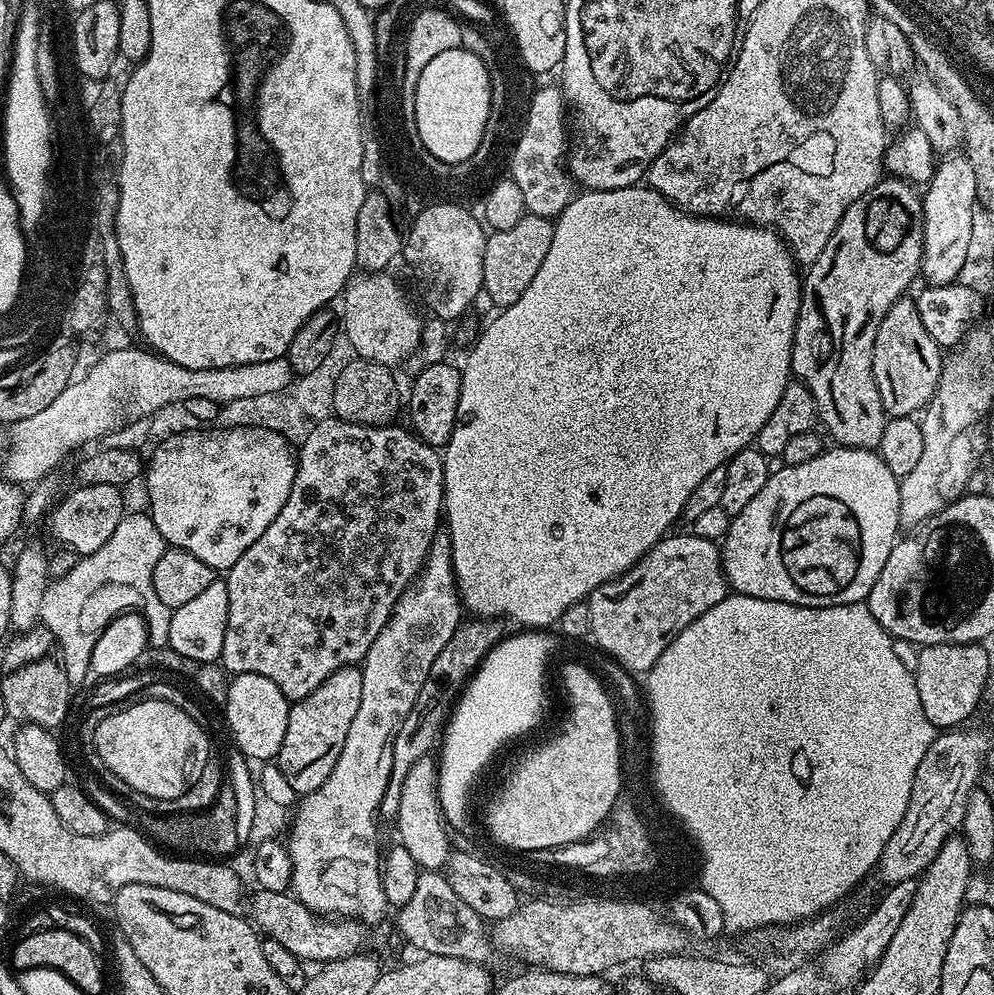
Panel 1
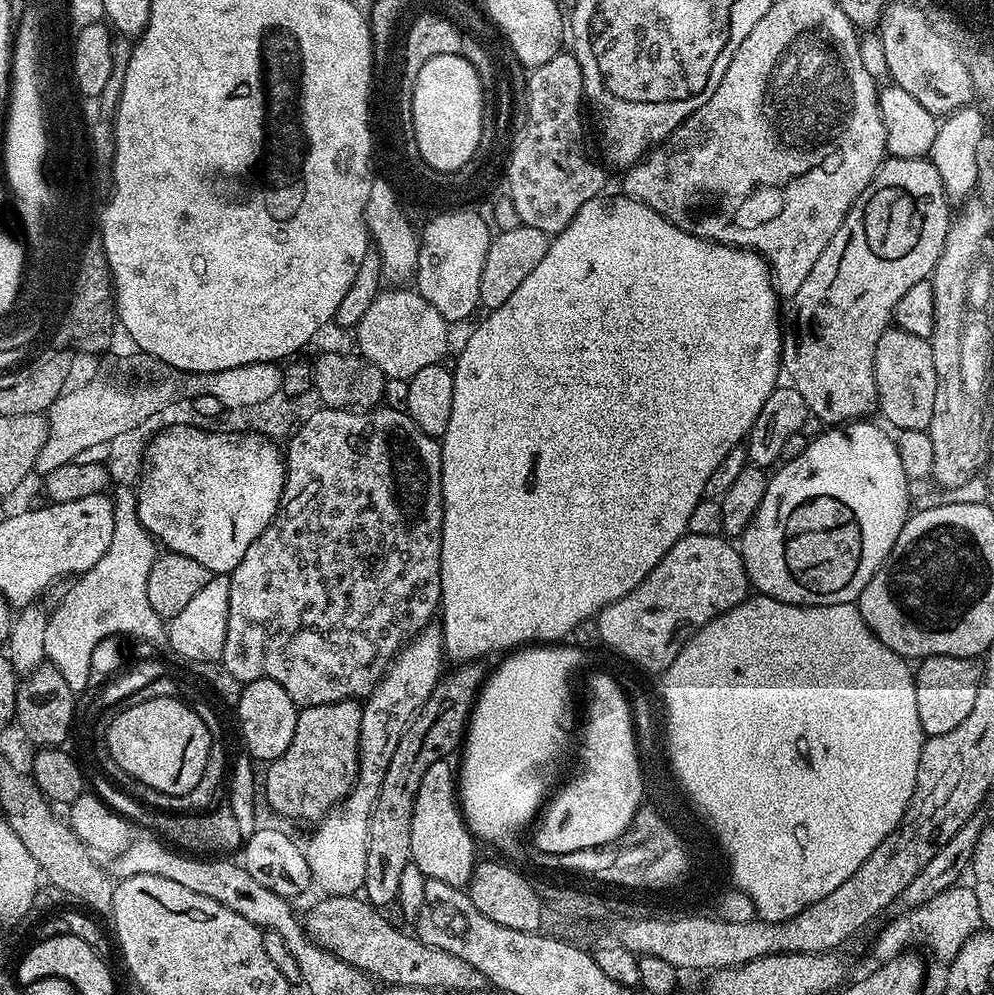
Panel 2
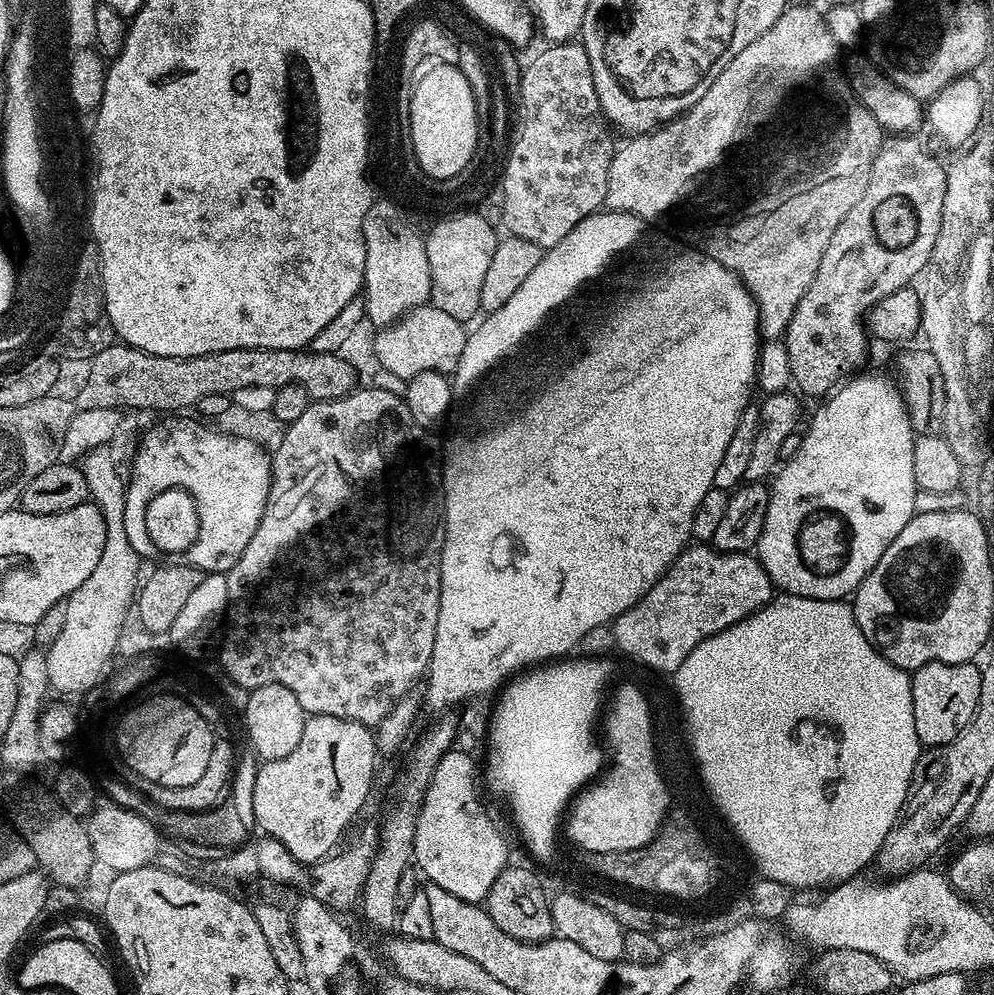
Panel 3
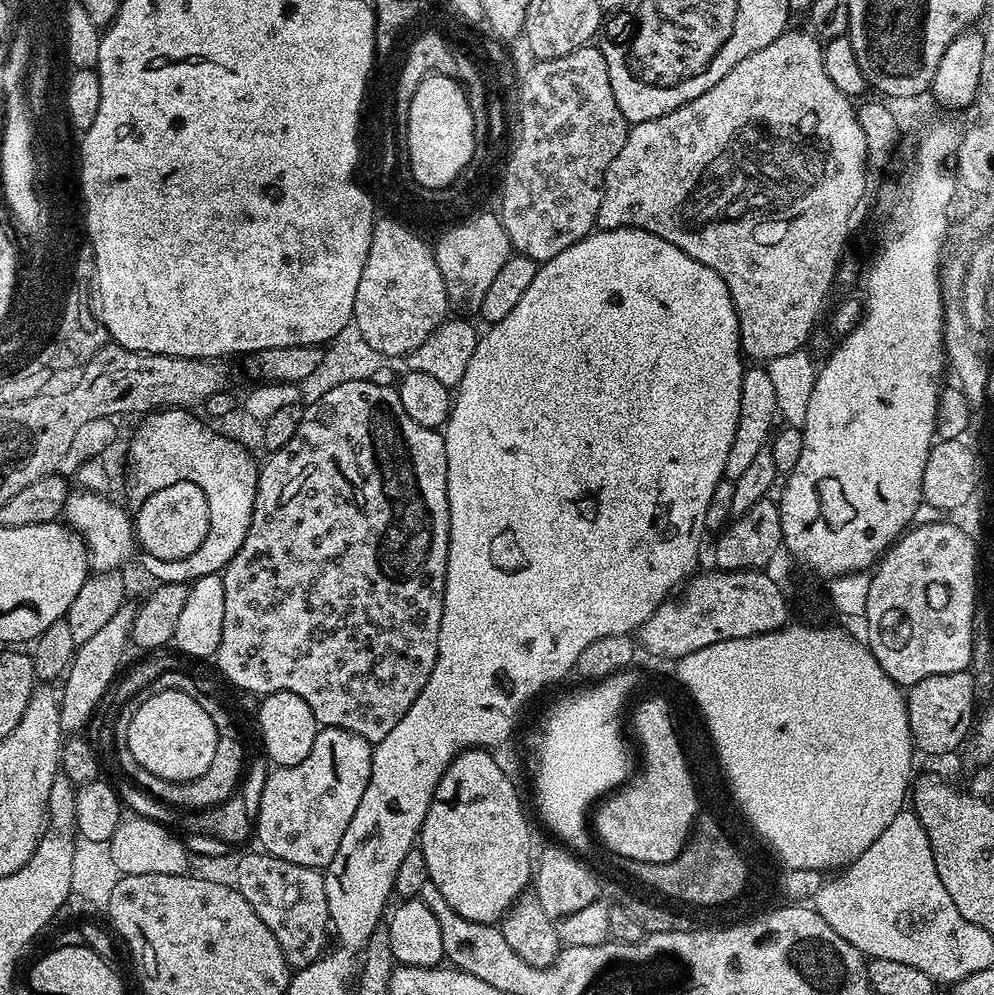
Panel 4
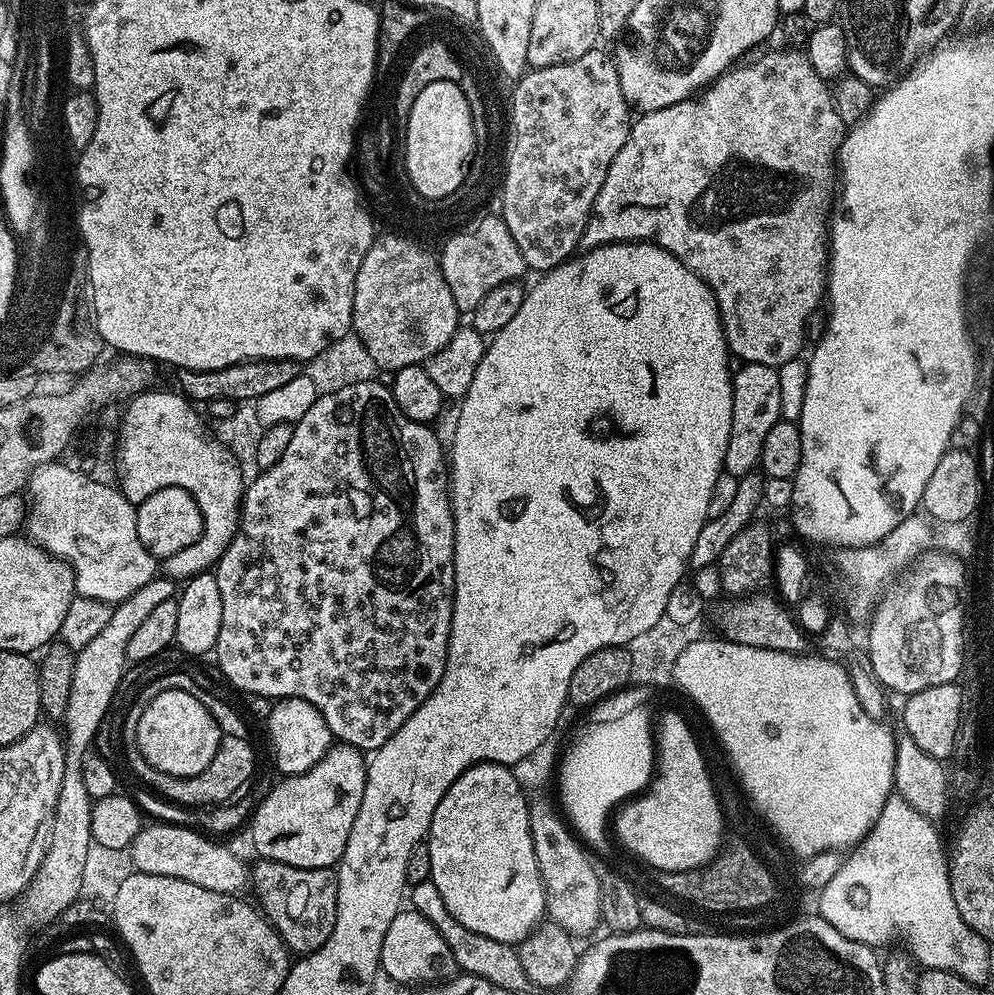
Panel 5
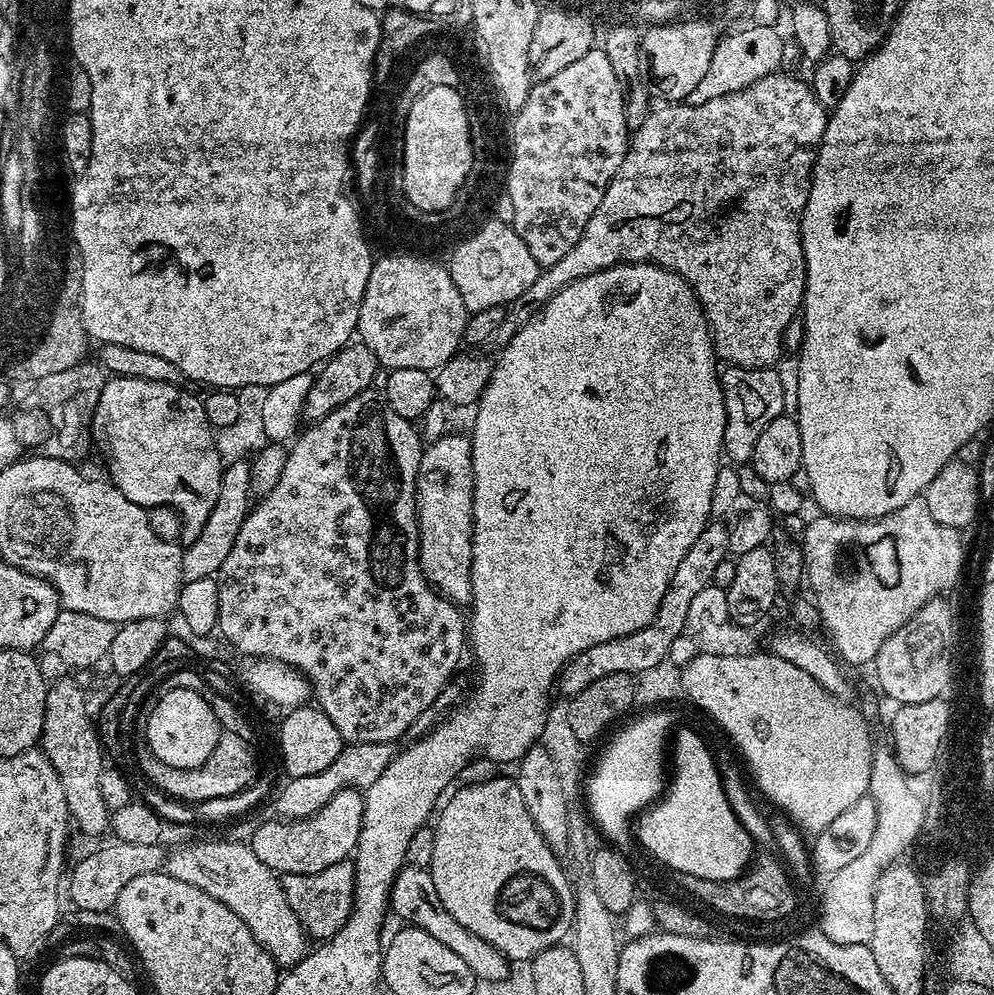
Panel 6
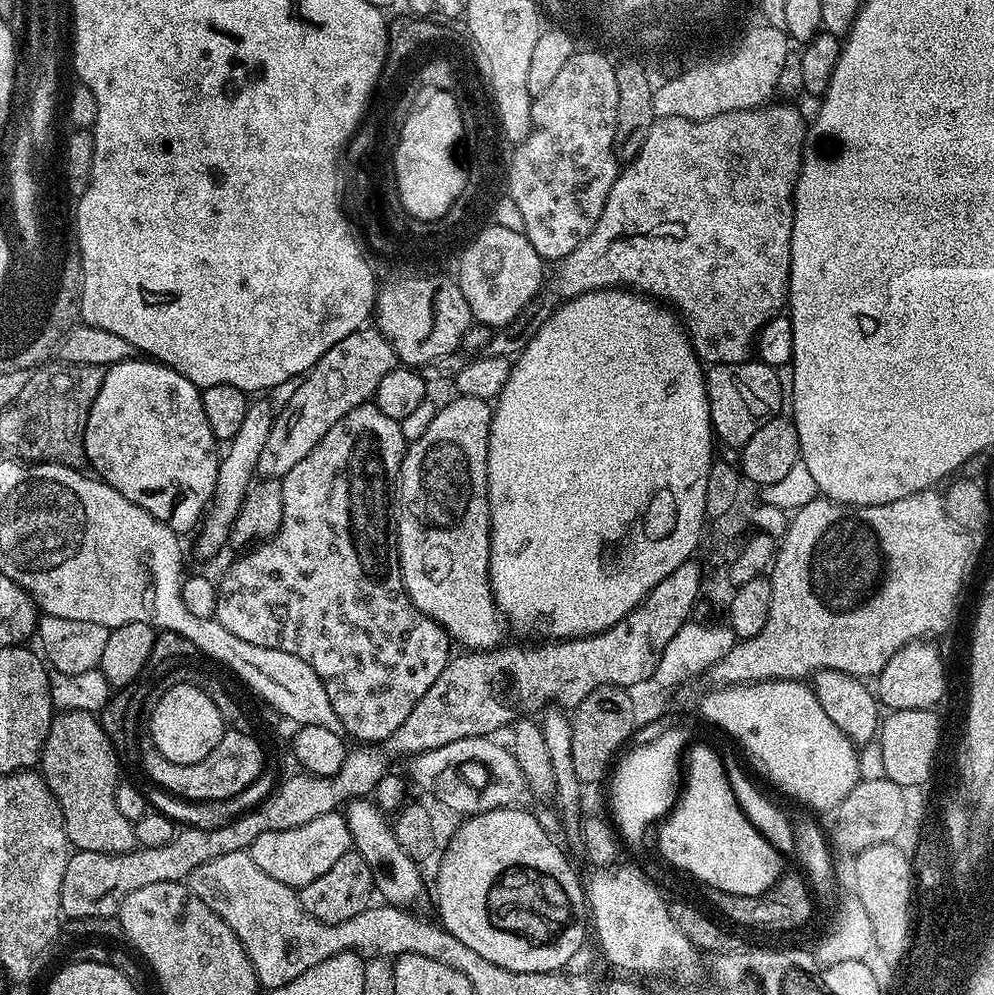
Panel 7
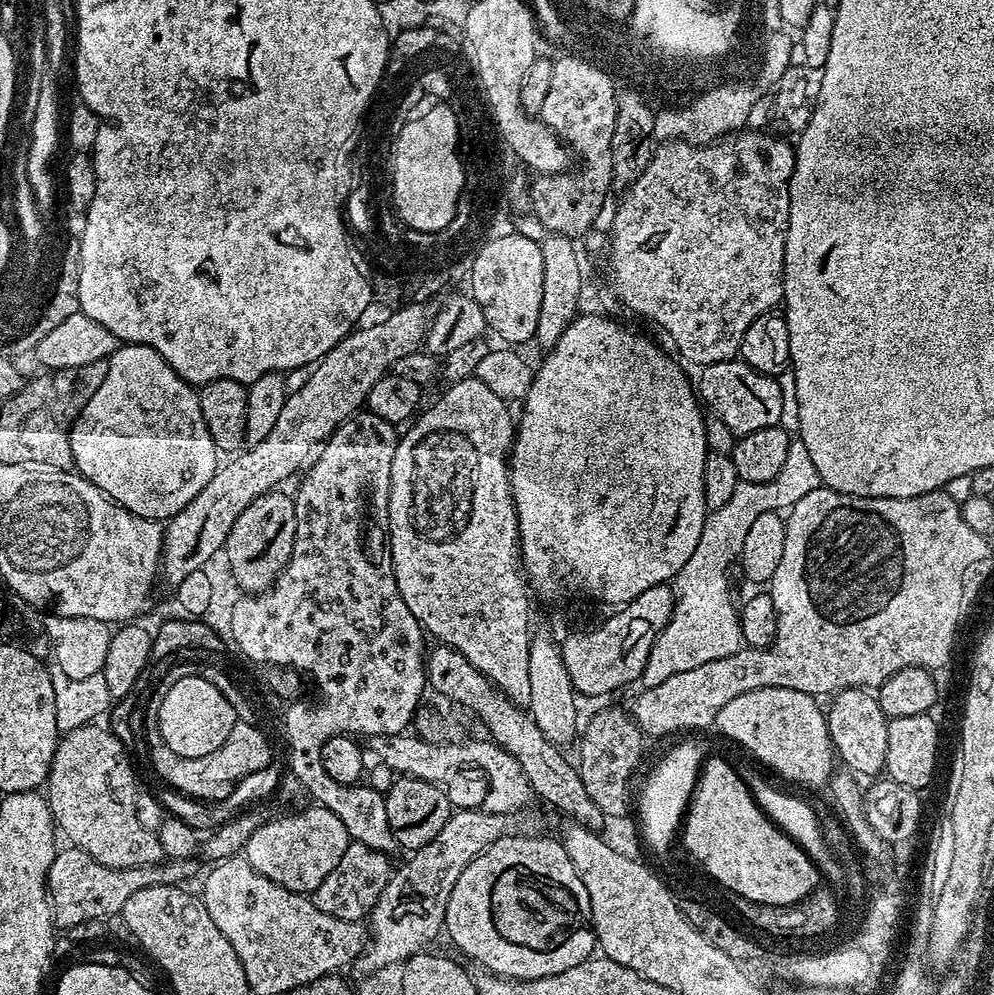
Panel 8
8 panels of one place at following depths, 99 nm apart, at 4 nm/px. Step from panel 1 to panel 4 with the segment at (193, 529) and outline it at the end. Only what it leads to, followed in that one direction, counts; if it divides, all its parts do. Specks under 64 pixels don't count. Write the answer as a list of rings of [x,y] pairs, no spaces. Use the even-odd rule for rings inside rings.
[[[162,408],[147,413],[144,420],[131,433],[128,450],[128,465],[126,473],[126,487],[128,486],[127,507],[137,510],[142,506],[146,498],[156,490],[165,489],[176,482],[192,482],[200,486],[206,494],[209,506],[209,530],[202,544],[198,546],[194,554],[186,558],[178,558],[177,561],[163,561],[160,558],[143,557],[144,568],[153,576],[153,581],[161,584],[188,584],[193,580],[202,578],[206,574],[223,573],[224,567],[238,554],[246,534],[250,530],[250,518],[254,510],[254,498],[256,497],[256,483],[260,477],[258,460],[251,451],[243,448],[238,442],[216,432],[211,423],[205,422],[195,411],[187,408]]]

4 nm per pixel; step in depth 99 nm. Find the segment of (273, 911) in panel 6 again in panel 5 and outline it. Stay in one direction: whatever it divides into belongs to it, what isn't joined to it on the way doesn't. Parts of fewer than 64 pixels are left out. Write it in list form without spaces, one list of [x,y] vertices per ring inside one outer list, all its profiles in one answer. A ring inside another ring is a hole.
[[[152,822],[149,825],[149,828],[148,825],[141,827],[130,849],[135,871],[162,874],[166,878],[182,878],[186,882],[194,882],[194,886],[206,886],[206,890],[233,894],[243,893],[243,888],[249,887],[249,865],[244,865],[224,842],[217,842],[205,833],[187,826],[163,822]]]

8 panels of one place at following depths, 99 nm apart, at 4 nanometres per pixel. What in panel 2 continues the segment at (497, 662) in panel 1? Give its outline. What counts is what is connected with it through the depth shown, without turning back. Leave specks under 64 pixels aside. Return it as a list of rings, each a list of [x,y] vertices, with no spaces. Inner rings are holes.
[[[549,642],[547,644],[536,644],[535,646],[524,646],[511,654],[505,655],[504,660],[496,669],[491,669],[490,675],[485,679],[477,697],[476,704],[472,707],[472,715],[468,718],[466,735],[462,741],[462,753],[464,761],[458,764],[458,799],[460,811],[464,813],[464,820],[468,829],[472,831],[481,841],[501,840],[504,844],[512,844],[519,832],[524,832],[537,819],[542,805],[545,803],[548,792],[548,779],[552,776],[552,763],[564,752],[568,744],[568,719],[572,716],[572,679],[576,671],[584,664],[585,649],[576,647],[571,642]]]

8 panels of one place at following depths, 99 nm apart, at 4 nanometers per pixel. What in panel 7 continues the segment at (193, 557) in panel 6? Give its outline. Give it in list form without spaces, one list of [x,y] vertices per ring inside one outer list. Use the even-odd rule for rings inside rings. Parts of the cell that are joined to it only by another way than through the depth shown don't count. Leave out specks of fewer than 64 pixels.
[[[266,398],[253,399],[246,410],[245,421],[234,438],[227,443],[226,454],[221,455],[218,478],[215,479],[215,490],[209,508],[205,511],[197,531],[194,544],[195,554],[202,560],[214,557],[224,546],[227,547],[231,539],[234,518],[245,500],[245,494],[251,488],[257,475],[258,459],[262,456],[262,449],[270,436],[270,426],[275,420],[275,411],[271,401]]]

